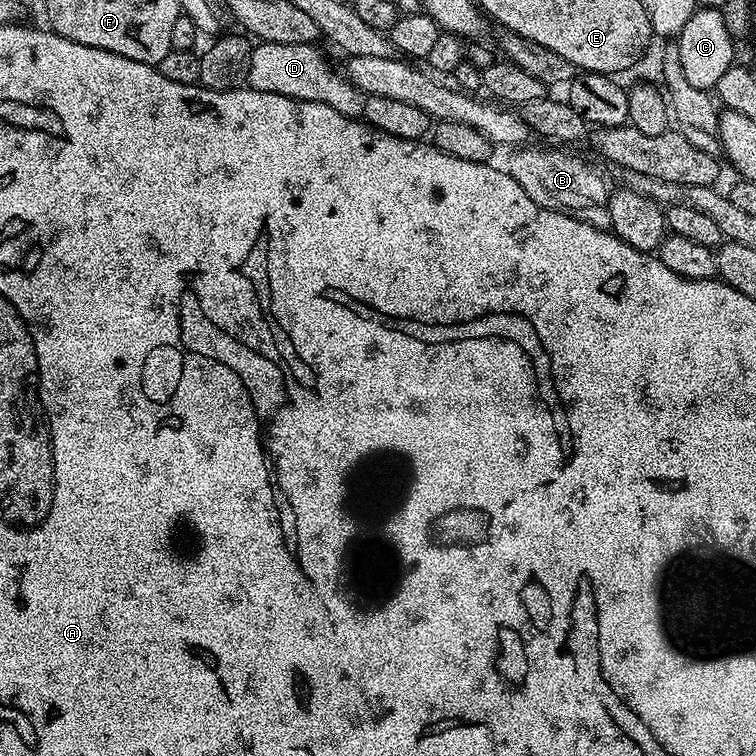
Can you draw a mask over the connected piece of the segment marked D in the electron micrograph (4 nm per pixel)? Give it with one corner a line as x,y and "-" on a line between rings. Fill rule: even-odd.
257,43
250,54
250,74
247,87
254,90
266,90
270,94
282,94
295,100
322,102
326,106
334,106
343,116
357,118
364,115
363,92
360,92
348,77
336,72
328,65
328,60
319,52
316,44
266,44

